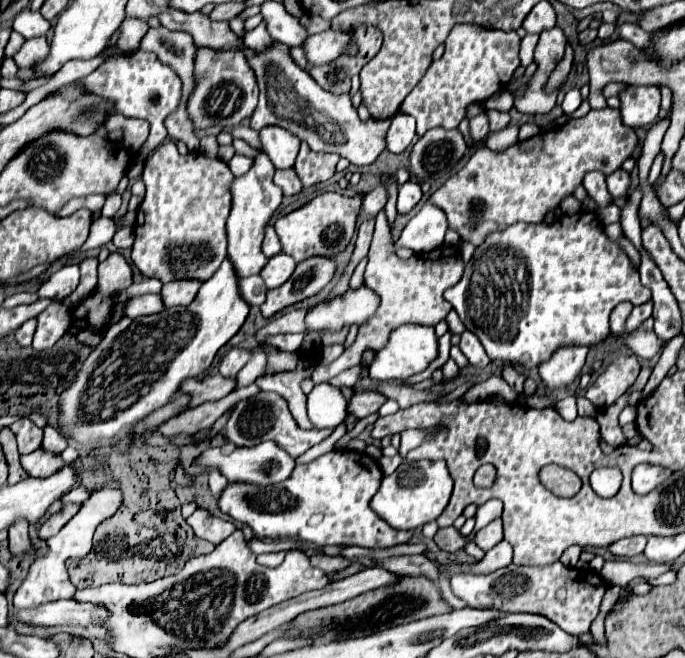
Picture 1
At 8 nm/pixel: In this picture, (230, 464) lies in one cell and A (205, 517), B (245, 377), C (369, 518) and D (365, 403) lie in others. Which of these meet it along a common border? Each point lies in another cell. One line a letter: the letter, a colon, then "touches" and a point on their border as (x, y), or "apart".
A: apart
B: apart
C: touches (264, 485)
D: apart

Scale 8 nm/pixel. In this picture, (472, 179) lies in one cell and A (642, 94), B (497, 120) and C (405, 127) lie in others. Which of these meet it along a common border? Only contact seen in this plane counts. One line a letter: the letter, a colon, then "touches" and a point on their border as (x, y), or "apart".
A: touches (623, 121)
B: apart
C: apart

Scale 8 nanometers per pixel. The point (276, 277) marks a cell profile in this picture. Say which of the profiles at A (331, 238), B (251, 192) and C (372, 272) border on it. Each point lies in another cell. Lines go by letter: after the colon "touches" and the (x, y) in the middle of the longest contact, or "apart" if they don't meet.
A: touches (289, 255)
B: touches (263, 266)
C: apart

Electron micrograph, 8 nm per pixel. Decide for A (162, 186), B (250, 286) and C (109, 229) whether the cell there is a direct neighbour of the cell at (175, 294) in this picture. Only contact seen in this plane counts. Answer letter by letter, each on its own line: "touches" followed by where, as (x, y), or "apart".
A: touches (185, 277)
B: apart
C: apart

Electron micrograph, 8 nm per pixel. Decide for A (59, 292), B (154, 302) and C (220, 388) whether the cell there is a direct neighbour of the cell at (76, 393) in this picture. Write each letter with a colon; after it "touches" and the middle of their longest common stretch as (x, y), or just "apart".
A: apart
B: touches (143, 315)
C: touches (189, 378)

